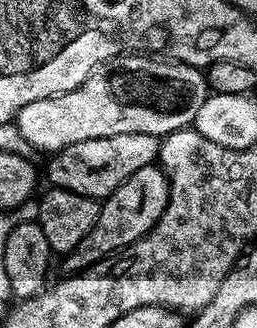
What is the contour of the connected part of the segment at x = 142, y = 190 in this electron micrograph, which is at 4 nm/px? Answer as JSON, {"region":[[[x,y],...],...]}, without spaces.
{"region":[[[158,163],[141,166],[137,174],[129,174],[113,195],[108,196],[99,213],[99,221],[92,228],[90,236],[82,245],[81,252],[91,256],[107,258],[127,247],[134,240],[140,240],[144,234],[161,218],[165,206],[169,202],[171,183],[159,167]]]}

